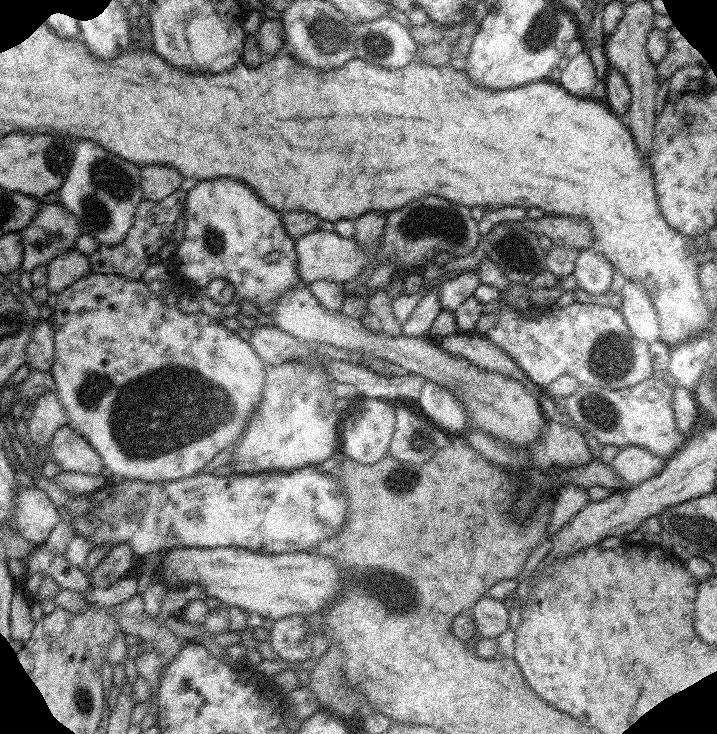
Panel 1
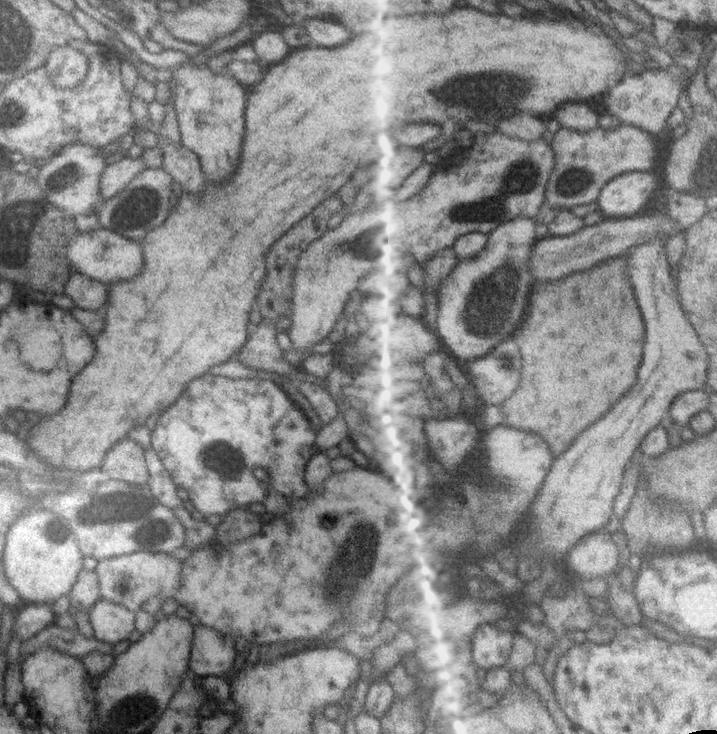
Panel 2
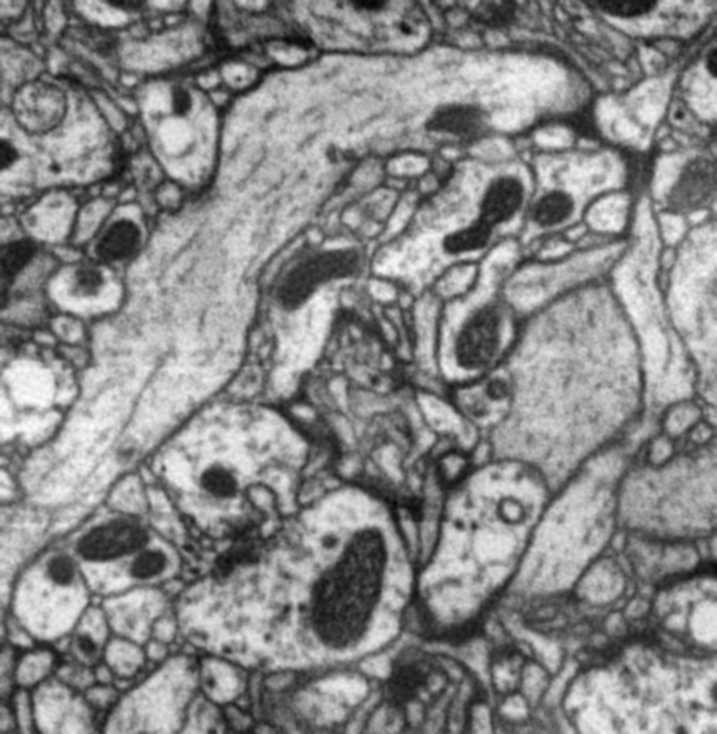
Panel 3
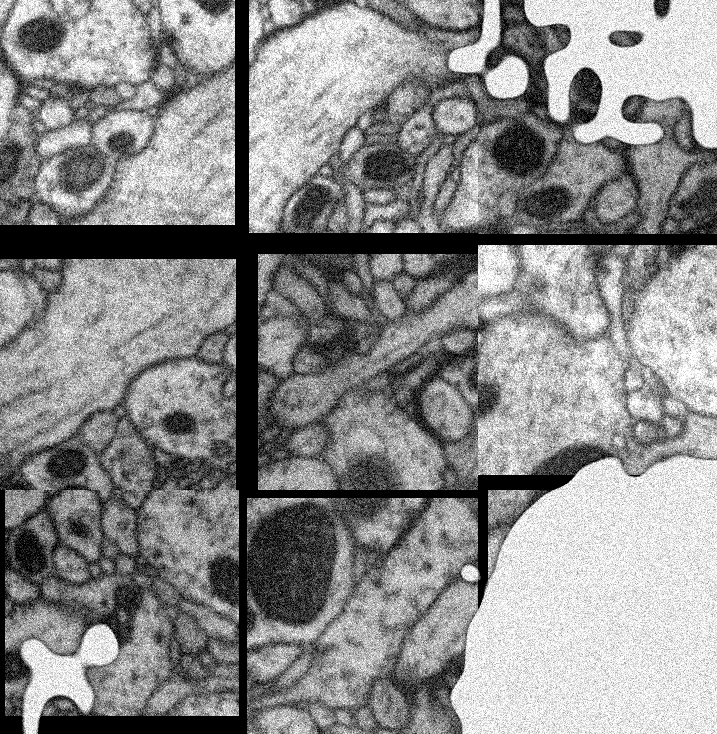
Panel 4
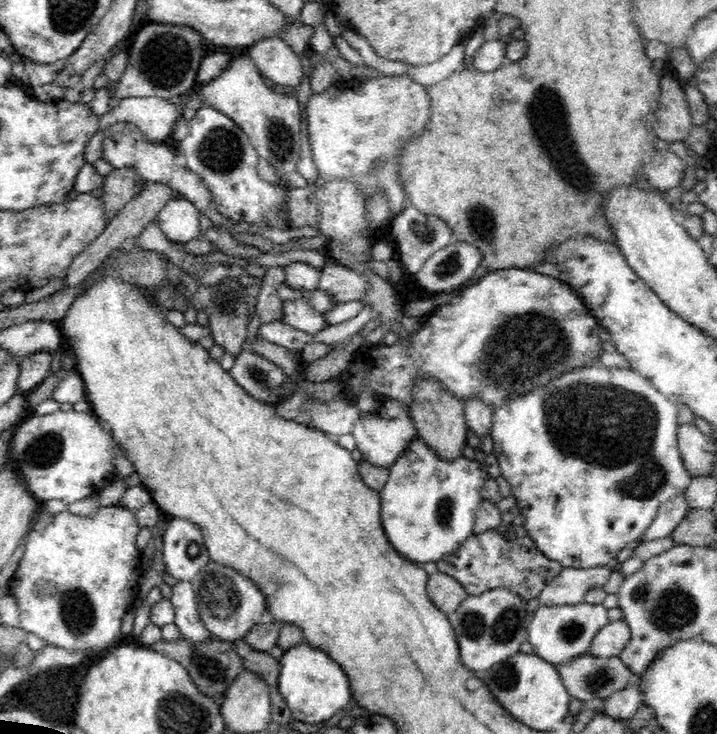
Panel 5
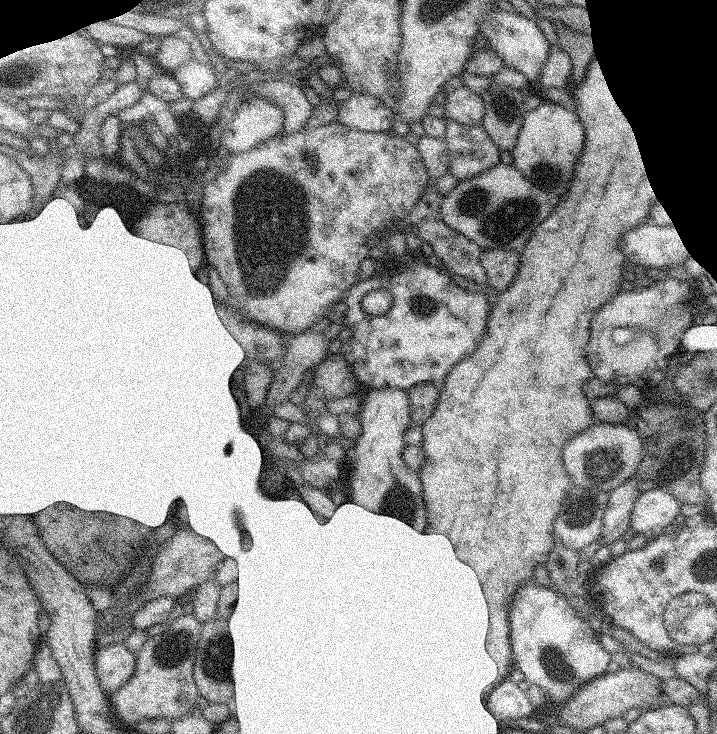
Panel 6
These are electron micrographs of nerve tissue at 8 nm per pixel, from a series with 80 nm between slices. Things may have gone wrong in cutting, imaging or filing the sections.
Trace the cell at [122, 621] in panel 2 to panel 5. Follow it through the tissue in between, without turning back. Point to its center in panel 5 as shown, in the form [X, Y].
[610, 640]

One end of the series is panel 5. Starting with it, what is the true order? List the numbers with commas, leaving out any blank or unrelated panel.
5, 4, 1, 6, 3, 2

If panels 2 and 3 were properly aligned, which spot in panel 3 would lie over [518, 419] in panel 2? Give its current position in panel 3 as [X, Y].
[518, 445]

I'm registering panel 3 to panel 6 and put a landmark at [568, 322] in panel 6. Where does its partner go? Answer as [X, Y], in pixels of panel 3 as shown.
[79, 426]

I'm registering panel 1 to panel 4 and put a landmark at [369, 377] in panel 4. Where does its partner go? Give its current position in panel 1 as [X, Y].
[349, 349]

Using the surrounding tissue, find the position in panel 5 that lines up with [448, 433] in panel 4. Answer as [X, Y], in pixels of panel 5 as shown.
[477, 264]

